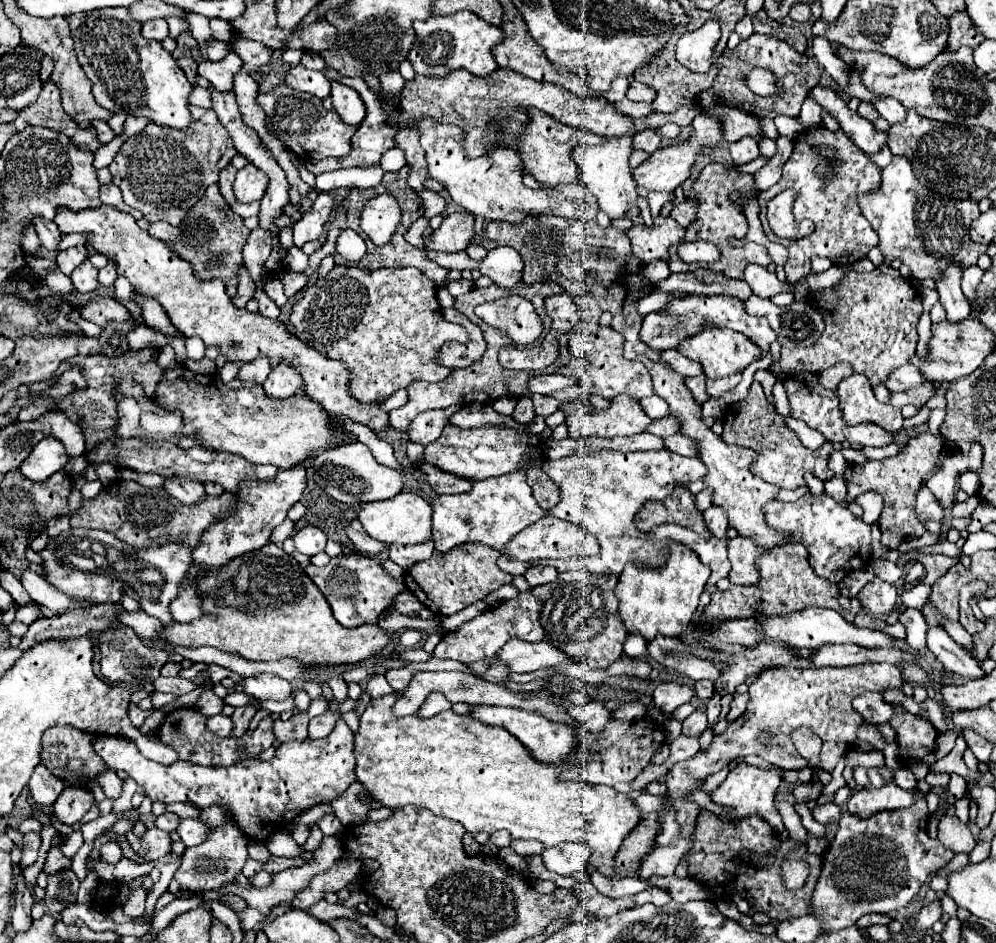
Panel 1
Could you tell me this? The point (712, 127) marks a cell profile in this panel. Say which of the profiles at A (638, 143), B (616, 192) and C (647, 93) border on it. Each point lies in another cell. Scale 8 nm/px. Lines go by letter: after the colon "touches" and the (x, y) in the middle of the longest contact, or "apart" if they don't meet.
A: touches (657, 149)
B: touches (633, 178)
C: apart

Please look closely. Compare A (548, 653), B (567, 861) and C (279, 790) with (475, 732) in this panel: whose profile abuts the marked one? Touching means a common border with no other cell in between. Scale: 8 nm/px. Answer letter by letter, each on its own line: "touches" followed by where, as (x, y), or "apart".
A: apart
B: touches (576, 842)
C: touches (354, 757)

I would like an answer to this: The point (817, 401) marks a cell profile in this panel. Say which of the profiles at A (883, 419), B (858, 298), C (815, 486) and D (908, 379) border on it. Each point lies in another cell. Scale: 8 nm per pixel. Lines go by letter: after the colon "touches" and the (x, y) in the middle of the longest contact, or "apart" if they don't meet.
A: touches (862, 421)
B: touches (802, 373)
C: apart
D: apart

